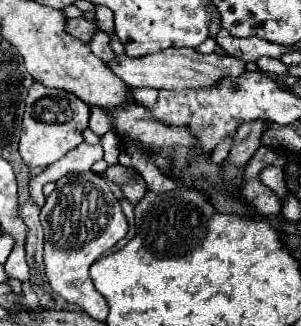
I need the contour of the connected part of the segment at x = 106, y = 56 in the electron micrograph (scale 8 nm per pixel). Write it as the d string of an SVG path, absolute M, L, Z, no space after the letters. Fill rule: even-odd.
M104 31L96 33L88 45L90 45L92 53L94 53L96 57L100 57L104 63L114 59L114 53L112 53L112 49L110 49L110 45L108 45L108 35L106 35Z

